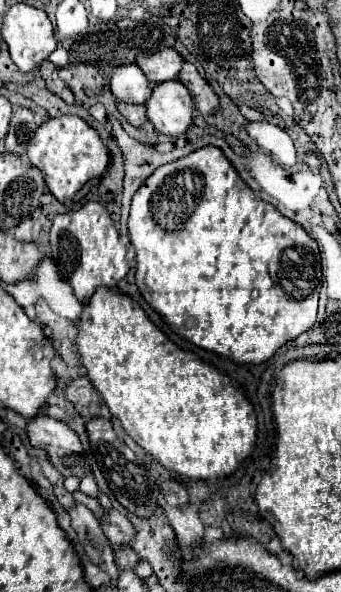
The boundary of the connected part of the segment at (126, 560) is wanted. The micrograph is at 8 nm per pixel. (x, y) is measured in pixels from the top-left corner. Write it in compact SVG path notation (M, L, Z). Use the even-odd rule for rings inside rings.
M129 546L117 548L113 554L115 554L115 564L119 566L119 570L123 570L123 568L133 570L133 568L135 568L135 564L137 564L137 560L139 560L139 556L135 554L135 550L133 550L133 548L129 548Z

